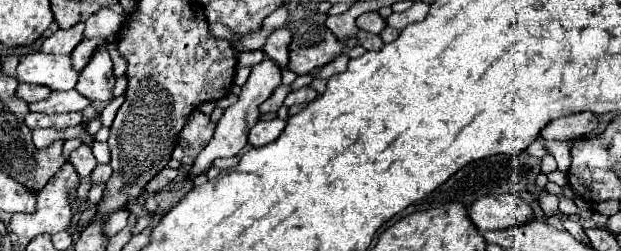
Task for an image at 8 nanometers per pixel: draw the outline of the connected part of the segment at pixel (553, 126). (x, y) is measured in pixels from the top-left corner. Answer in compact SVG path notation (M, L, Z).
M578 112L550 122L550 126L540 132L540 136L546 140L572 140L578 136L588 136L592 130L596 130L596 126L598 120L594 114Z

